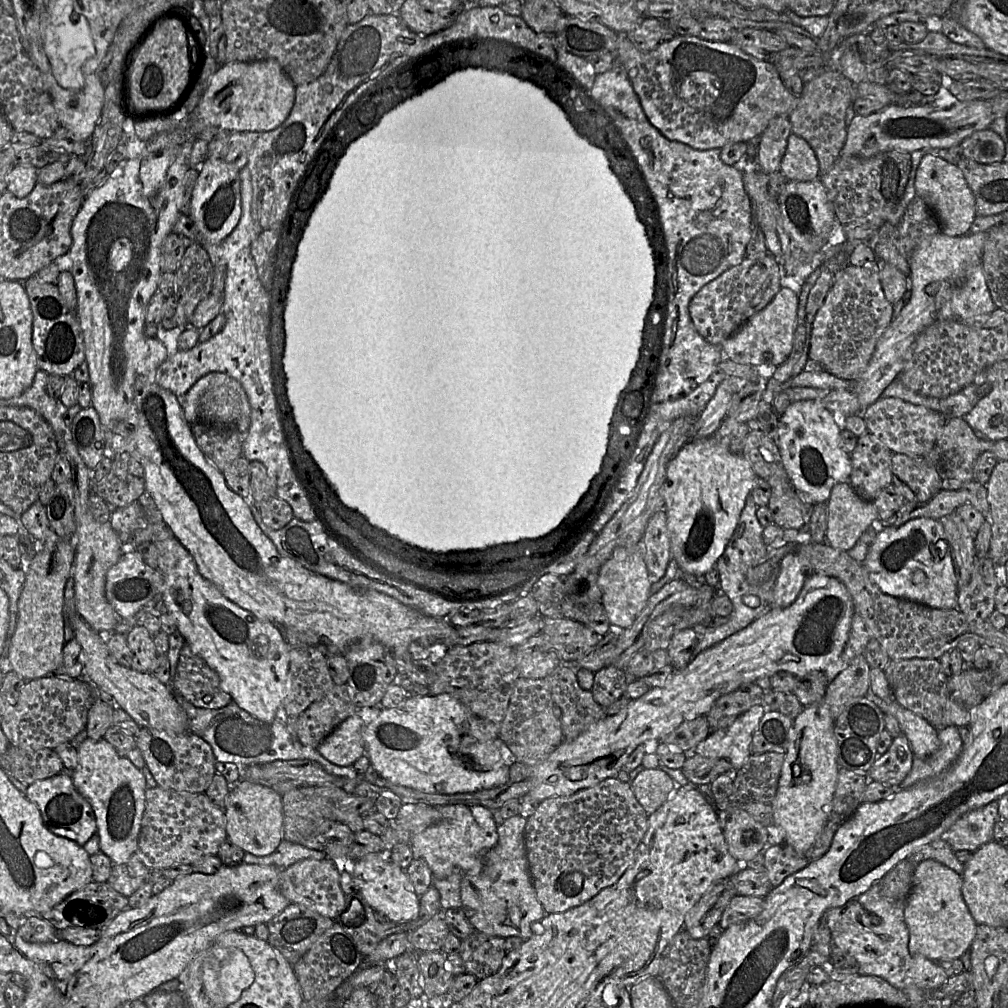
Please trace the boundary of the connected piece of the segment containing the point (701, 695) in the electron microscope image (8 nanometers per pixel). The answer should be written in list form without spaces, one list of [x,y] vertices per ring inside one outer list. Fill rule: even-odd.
[[[813,574],[790,606],[771,606],[746,628],[707,648],[685,668],[676,670],[664,685],[651,688],[620,712],[593,723],[574,740],[563,741],[545,760],[531,765],[527,795],[542,802],[617,777],[638,745],[660,741],[684,721],[706,716],[716,700],[742,684],[777,672],[802,677],[813,671],[824,671],[843,652],[854,613],[850,595],[840,581]]]

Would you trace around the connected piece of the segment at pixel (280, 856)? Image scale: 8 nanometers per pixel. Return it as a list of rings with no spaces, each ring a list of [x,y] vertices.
[[[282,840],[272,854],[268,856],[254,856],[253,854],[245,852],[242,862],[263,866],[271,865],[280,869],[285,869],[290,865],[307,858],[323,860],[326,859],[326,855],[321,851],[309,849],[300,844]]]

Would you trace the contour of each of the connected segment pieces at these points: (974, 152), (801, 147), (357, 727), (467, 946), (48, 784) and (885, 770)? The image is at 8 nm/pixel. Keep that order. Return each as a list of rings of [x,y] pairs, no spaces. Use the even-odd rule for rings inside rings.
[[[990,129],[974,132],[961,143],[962,156],[979,164],[1001,163],[1005,156],[1005,147],[998,134]]]
[[[791,133],[781,161],[781,170],[789,181],[813,181],[819,178],[819,162],[812,147]]]
[[[360,715],[344,720],[319,745],[319,753],[338,766],[353,765],[366,754],[363,731],[366,726]]]
[[[474,931],[461,940],[460,953],[466,973],[478,980],[494,975],[501,967],[507,951],[505,938]]]
[[[58,774],[30,784],[24,793],[40,810],[43,823],[53,834],[82,846],[96,833],[97,825],[90,803],[77,791],[72,777]]]
[[[902,733],[893,739],[886,753],[877,757],[866,775],[870,781],[899,786],[909,774],[913,760],[914,753],[910,742]]]

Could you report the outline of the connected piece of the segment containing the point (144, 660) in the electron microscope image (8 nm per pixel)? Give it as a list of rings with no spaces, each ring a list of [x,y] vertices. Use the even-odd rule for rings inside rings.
[[[136,625],[127,633],[127,643],[132,653],[130,668],[138,672],[149,673],[158,655],[154,636],[143,625]]]

